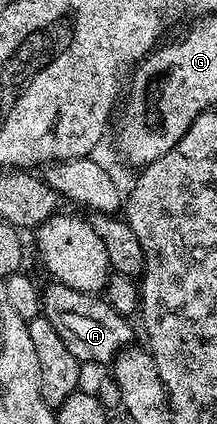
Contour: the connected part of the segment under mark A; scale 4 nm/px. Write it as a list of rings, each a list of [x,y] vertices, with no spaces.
[[[53,281],[42,290],[42,314],[54,324],[58,336],[66,340],[66,348],[82,364],[88,362],[111,363],[121,350],[131,347],[132,326],[127,317],[118,313],[103,297],[66,288],[66,284]]]

